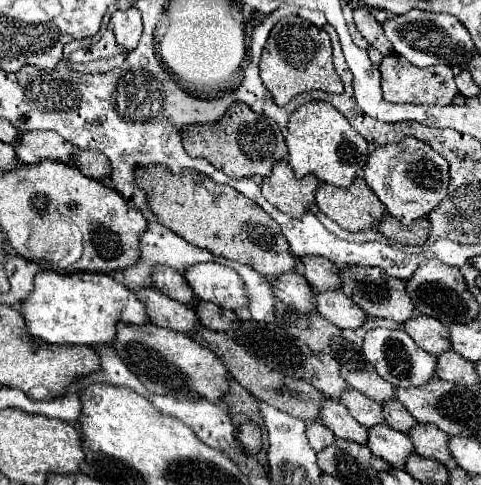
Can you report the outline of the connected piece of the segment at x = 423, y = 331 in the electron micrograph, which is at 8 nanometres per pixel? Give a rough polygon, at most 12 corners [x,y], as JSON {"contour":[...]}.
{"contour":[[417,315],[403,331],[431,355],[451,347],[447,327]]}

